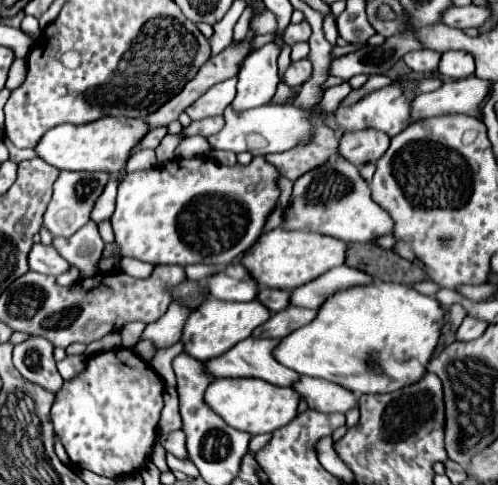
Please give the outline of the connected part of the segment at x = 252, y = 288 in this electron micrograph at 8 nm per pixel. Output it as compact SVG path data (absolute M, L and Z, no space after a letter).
M228 264L224 270L212 274L206 280L206 288L212 298L234 302L248 302L258 294L258 284L254 284L252 276L240 264Z

